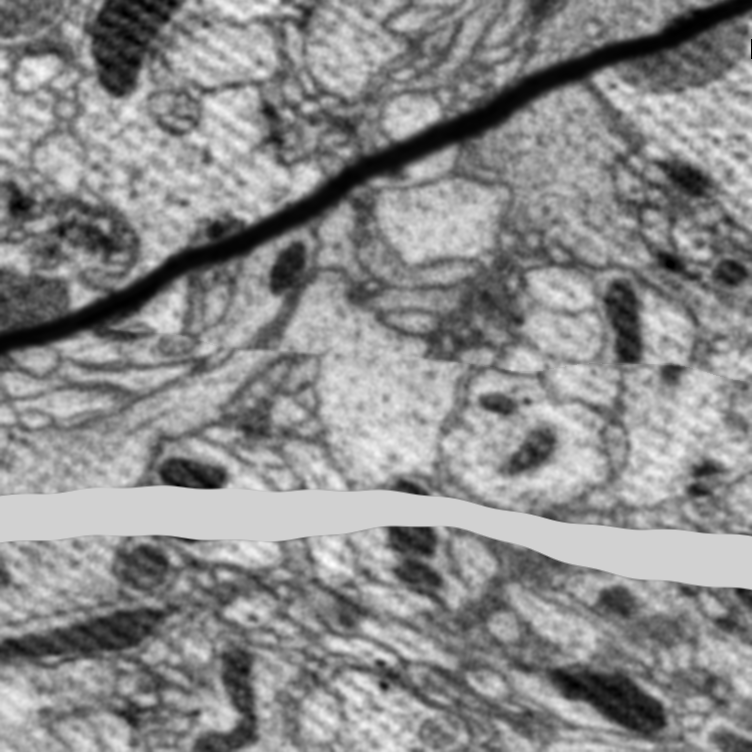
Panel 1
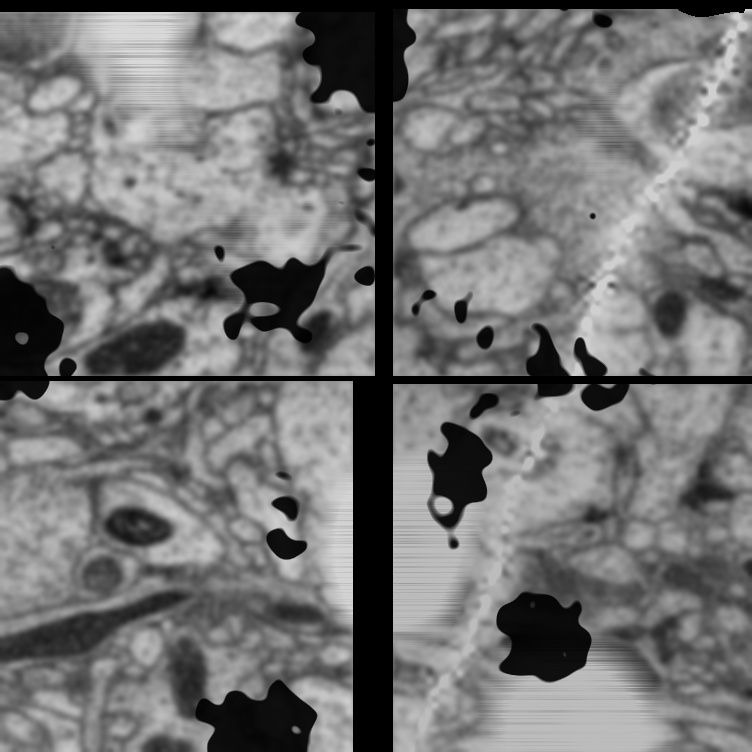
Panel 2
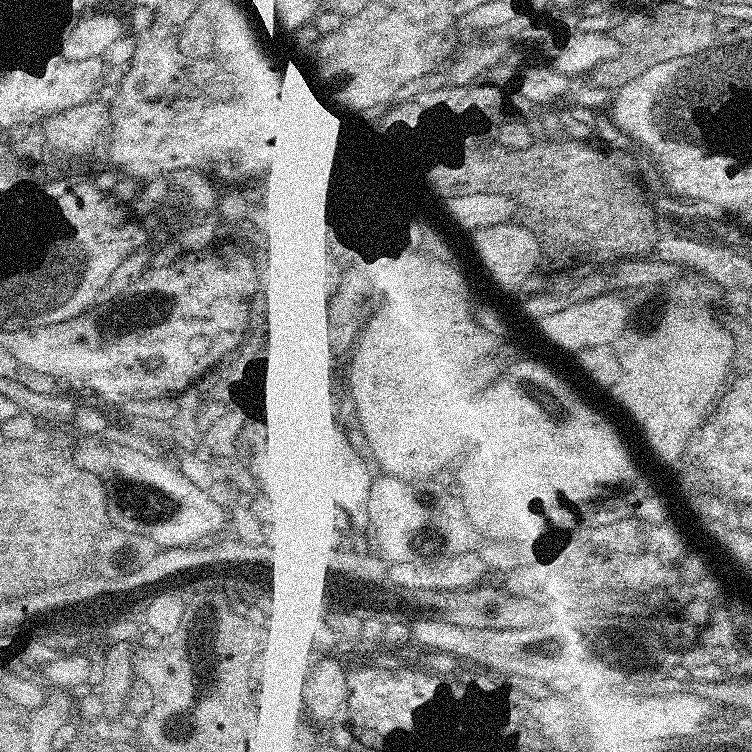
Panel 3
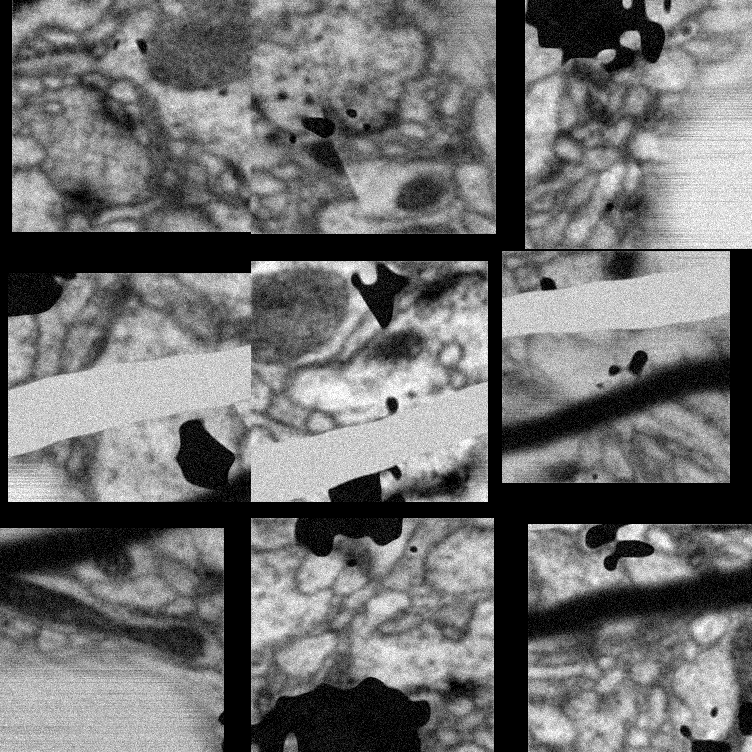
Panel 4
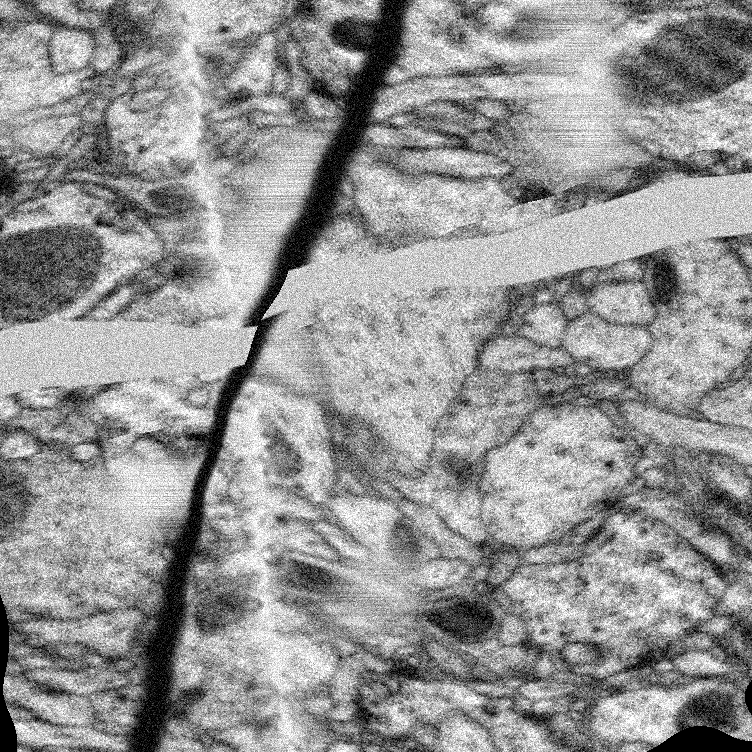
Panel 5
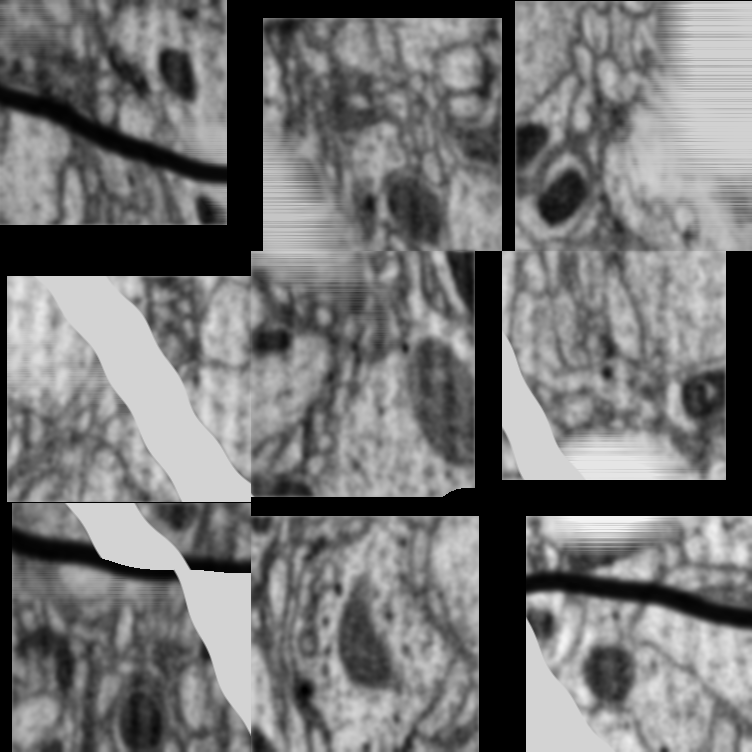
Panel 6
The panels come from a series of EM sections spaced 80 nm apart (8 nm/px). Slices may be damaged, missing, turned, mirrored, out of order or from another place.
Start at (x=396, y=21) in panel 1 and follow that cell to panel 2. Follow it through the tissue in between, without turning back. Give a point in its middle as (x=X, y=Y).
(x=471, y=26)

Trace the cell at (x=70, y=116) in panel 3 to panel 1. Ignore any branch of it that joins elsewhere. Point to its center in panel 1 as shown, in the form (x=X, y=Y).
(x=61, y=159)

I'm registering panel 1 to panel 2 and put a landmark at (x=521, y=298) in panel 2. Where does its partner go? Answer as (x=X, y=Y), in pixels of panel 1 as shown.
(x=477, y=239)

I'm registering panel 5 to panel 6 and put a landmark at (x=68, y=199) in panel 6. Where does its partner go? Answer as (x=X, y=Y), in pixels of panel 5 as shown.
(x=480, y=168)

